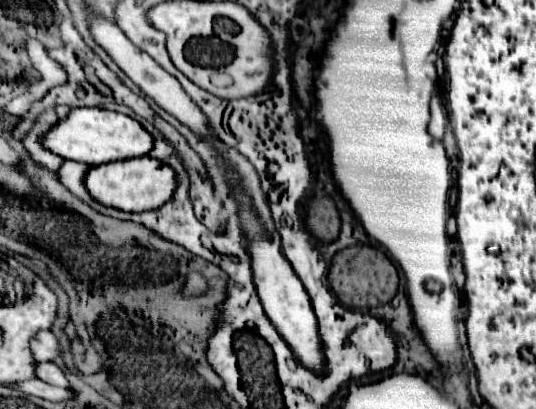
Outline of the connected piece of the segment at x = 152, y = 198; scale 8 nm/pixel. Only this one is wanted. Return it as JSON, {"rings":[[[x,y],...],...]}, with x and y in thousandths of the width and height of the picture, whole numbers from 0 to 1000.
{"rings":[[[271,379],[271,384],[211,394],[185,408],[170,408],[162,418],[159,452],[170,482],[192,501],[218,506],[229,516],[282,516],[308,501],[323,482],[330,462],[330,438],[326,438],[326,418],[315,403]]]}

